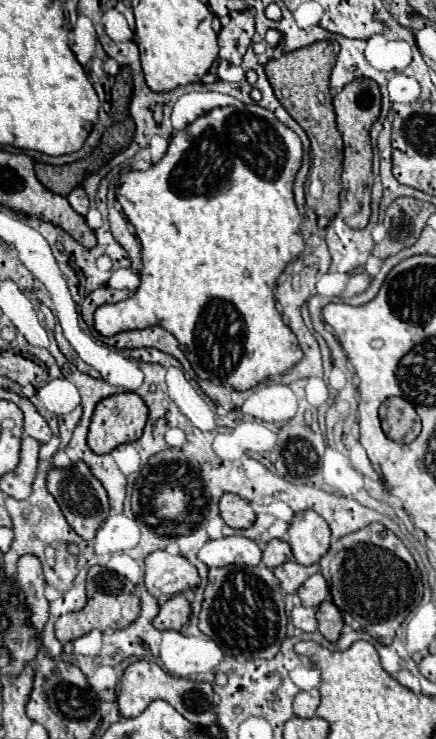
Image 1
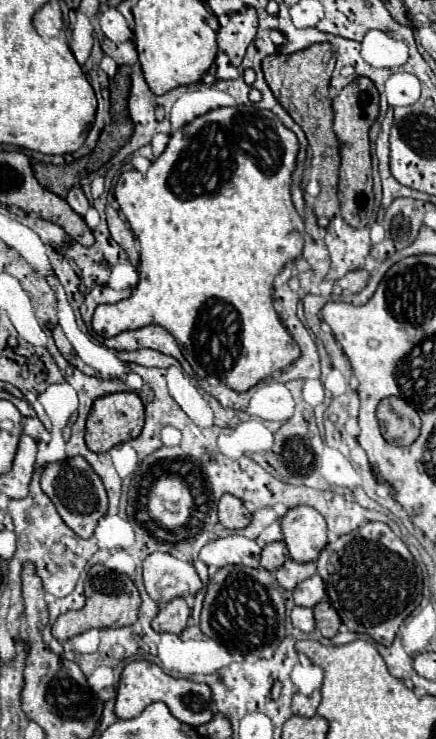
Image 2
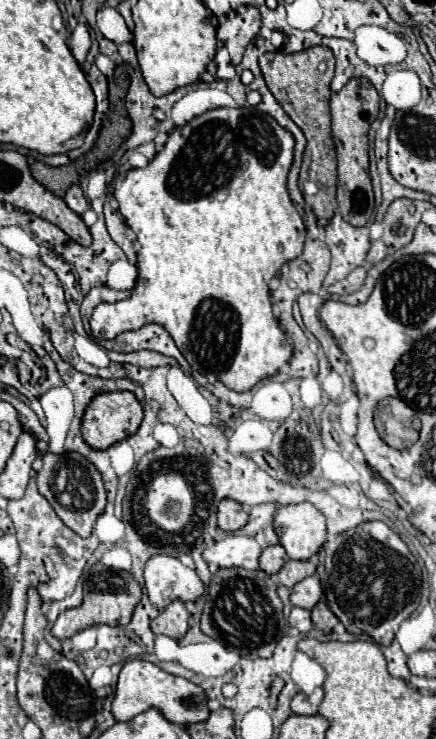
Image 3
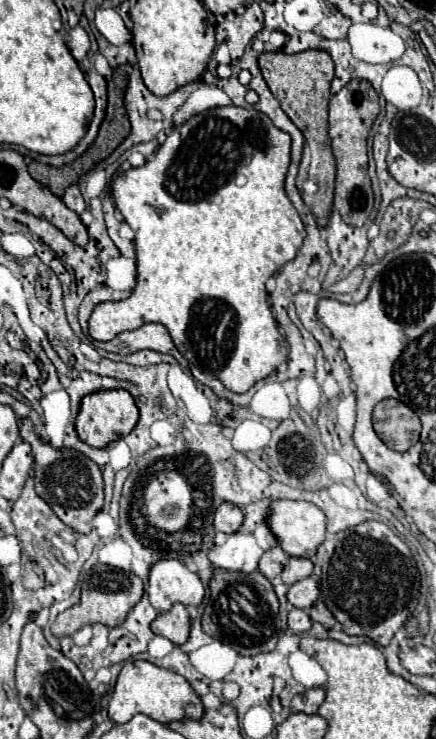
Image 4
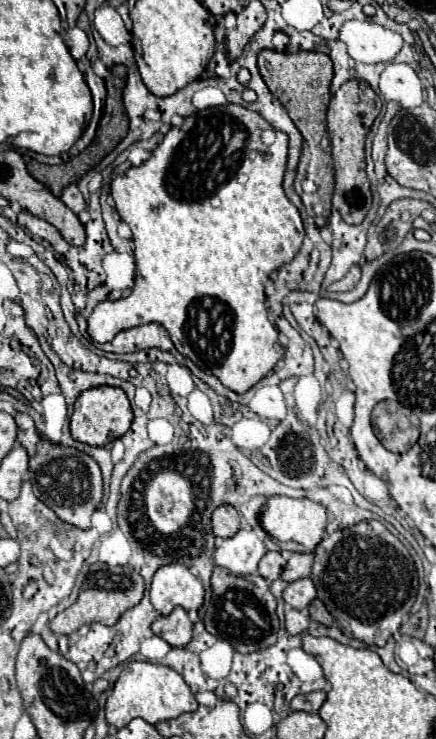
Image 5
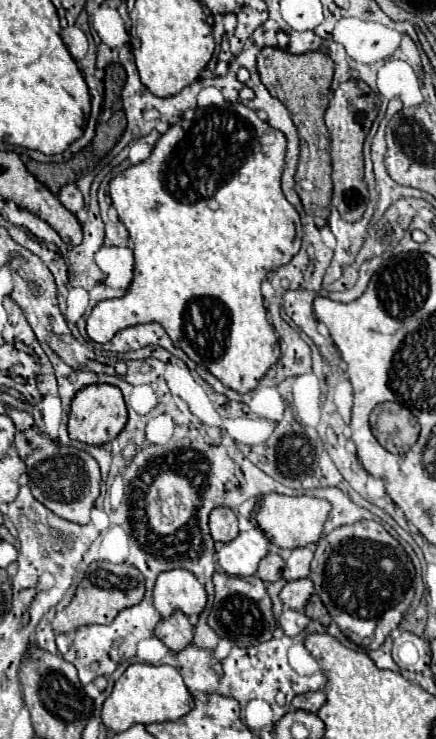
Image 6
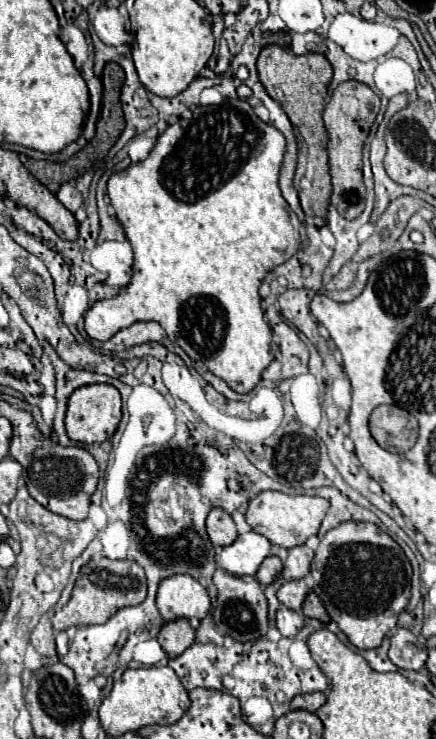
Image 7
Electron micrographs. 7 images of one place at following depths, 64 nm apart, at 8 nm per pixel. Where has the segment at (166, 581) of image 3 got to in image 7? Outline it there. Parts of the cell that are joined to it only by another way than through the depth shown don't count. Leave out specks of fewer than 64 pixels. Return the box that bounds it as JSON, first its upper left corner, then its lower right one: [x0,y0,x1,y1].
[156,574,212,622]

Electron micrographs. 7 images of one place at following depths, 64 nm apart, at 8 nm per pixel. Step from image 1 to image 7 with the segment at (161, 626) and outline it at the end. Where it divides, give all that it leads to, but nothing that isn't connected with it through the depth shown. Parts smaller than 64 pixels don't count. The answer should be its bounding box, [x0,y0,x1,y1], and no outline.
[158,618,194,658]

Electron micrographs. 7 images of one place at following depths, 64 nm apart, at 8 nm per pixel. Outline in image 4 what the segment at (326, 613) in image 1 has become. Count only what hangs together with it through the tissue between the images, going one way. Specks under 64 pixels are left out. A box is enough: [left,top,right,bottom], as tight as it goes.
[310,600,334,628]

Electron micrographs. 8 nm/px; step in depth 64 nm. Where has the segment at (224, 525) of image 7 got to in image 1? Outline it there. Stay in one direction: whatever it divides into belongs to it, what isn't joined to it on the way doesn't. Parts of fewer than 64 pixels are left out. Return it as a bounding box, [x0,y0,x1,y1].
[220,494,256,528]

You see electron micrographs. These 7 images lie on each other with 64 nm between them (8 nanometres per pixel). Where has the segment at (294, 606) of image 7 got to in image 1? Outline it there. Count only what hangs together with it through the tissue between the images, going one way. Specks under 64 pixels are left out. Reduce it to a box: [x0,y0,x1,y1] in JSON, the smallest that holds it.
[296,574,328,606]

